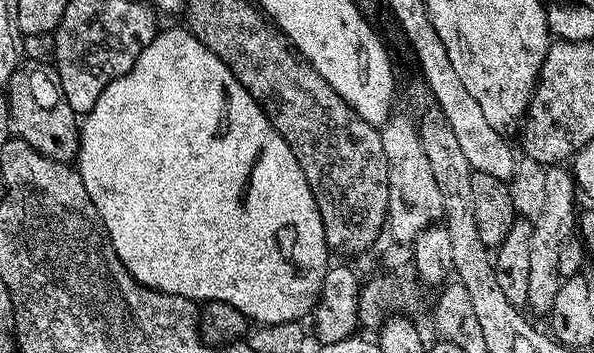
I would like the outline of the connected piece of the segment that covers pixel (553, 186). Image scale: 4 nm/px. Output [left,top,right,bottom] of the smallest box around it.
[527,167,578,315]

